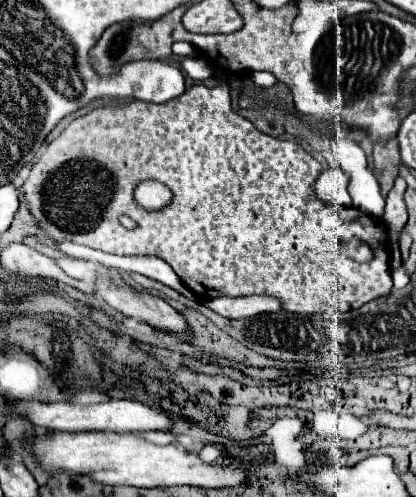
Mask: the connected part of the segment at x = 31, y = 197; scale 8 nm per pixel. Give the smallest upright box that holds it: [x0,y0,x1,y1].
[23,82,393,314]

